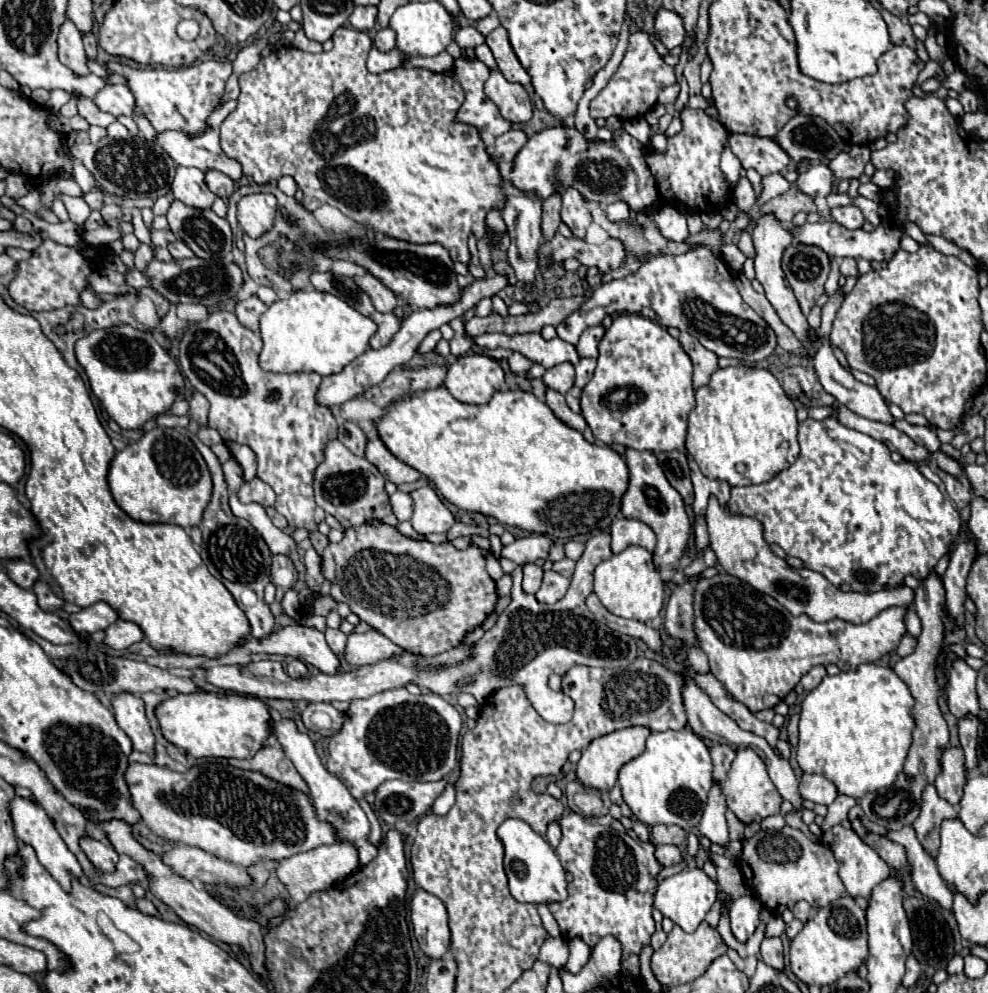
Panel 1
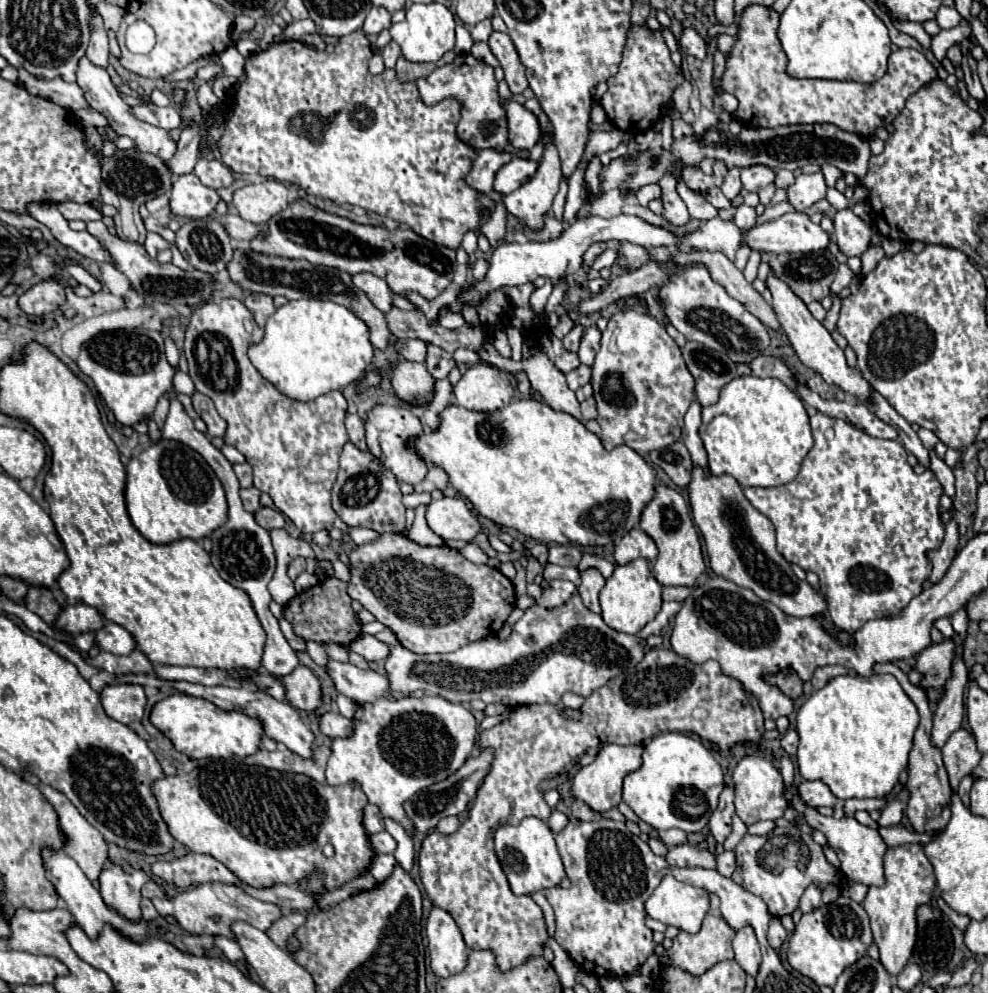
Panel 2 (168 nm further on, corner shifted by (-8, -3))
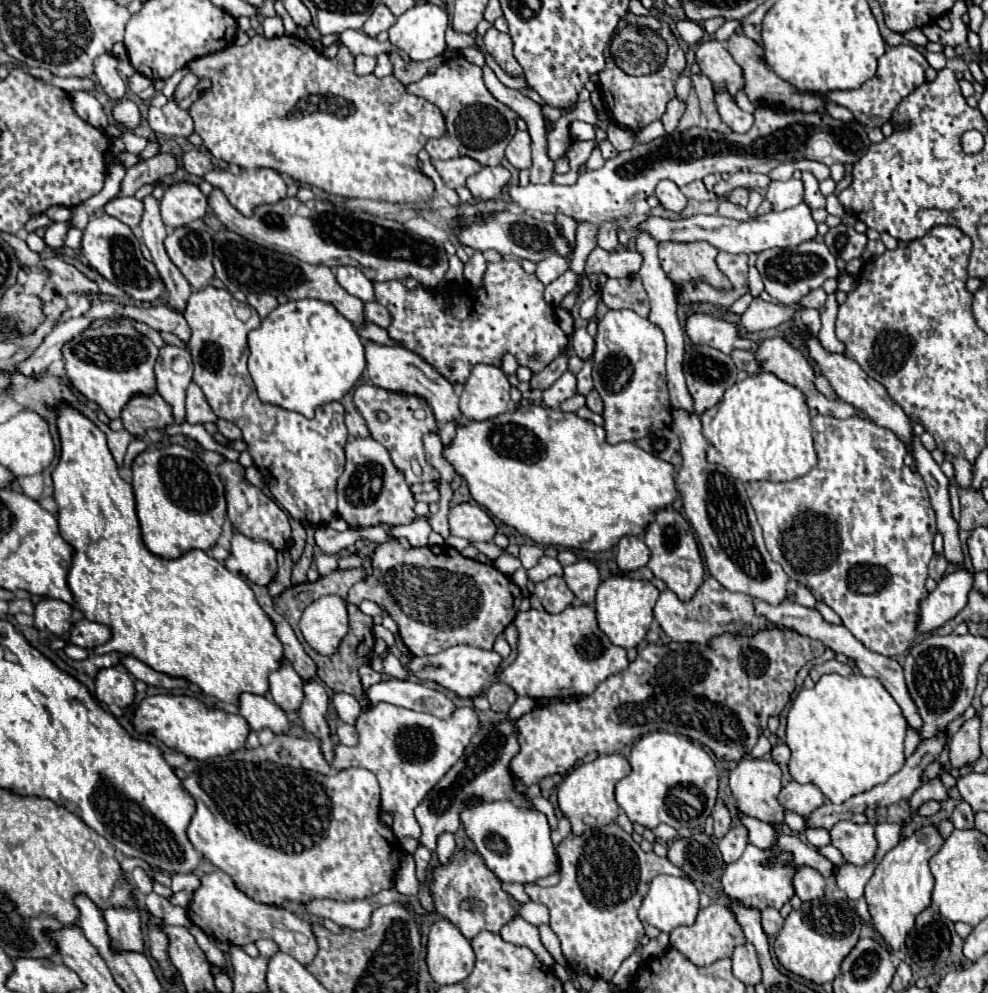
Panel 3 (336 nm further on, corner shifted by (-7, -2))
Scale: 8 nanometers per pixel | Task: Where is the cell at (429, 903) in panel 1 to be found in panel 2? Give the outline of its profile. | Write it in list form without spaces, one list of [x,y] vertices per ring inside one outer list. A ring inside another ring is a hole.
[[[433,907],[425,931],[433,973],[437,977],[451,977],[461,973],[467,965],[467,945],[451,915],[439,907]]]

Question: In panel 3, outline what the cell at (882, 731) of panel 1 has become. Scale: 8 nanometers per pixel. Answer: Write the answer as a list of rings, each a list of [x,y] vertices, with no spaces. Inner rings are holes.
[[[824,674],[814,688],[802,688],[798,692],[788,712],[786,744],[792,750],[788,764],[790,774],[800,784],[816,784],[830,802],[840,804],[854,794],[862,794],[872,790],[876,784],[886,782],[890,774],[896,774],[902,768],[906,726],[908,722],[902,714],[902,708],[894,702],[878,678],[866,678],[862,674],[852,674],[846,678],[840,674]]]

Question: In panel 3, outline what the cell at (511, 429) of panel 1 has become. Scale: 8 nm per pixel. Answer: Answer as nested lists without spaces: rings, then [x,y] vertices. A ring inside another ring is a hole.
[[[526,404],[526,406],[516,408],[514,412],[506,412],[506,414],[500,414],[500,416],[482,420],[482,422],[458,424],[456,434],[454,434],[452,442],[448,446],[444,446],[442,456],[452,464],[454,472],[460,478],[466,480],[472,498],[480,506],[484,506],[498,520],[502,520],[504,524],[516,528],[520,534],[532,538],[536,544],[542,544],[542,546],[564,546],[564,548],[580,548],[580,550],[590,550],[590,552],[608,550],[608,548],[616,546],[622,536],[628,536],[628,534],[640,536],[644,532],[646,524],[654,518],[654,512],[660,510],[660,508],[670,506],[674,502],[676,494],[678,494],[676,492],[676,484],[674,484],[674,476],[672,476],[672,472],[674,472],[672,464],[668,464],[668,462],[664,462],[664,460],[660,460],[660,458],[644,452],[634,442],[618,442],[616,446],[612,446],[612,444],[606,442],[606,434],[604,434],[604,428],[602,426],[596,426],[590,420],[578,418],[574,412],[552,410],[552,408],[546,408],[542,404]]]

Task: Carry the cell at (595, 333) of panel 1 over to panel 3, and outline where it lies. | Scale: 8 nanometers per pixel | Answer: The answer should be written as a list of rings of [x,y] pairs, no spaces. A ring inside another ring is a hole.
[[[578,328],[572,336],[572,348],[578,358],[588,360],[594,354],[594,338],[588,334],[586,328]]]

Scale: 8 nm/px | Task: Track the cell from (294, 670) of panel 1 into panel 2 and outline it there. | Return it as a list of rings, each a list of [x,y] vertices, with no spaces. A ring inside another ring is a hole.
[[[299,665],[291,675],[287,675],[287,679],[283,679],[283,685],[285,697],[295,709],[315,711],[321,707],[321,683],[307,667]]]

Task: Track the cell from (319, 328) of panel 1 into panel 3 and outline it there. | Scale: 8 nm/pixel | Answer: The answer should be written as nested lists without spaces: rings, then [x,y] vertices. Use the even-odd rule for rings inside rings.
[[[322,300],[280,304],[262,320],[260,328],[248,334],[248,348],[248,370],[260,400],[300,412],[306,418],[314,416],[316,406],[340,400],[350,392],[366,368],[358,330],[330,302]]]

